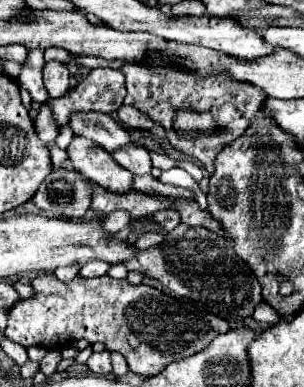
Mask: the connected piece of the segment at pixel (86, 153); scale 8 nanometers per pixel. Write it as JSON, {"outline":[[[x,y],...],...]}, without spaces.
{"outline":[[[73,136],[67,154],[73,168],[79,170],[87,180],[113,192],[127,192],[131,188],[133,174],[119,166],[113,156],[95,142],[83,136]]]}

